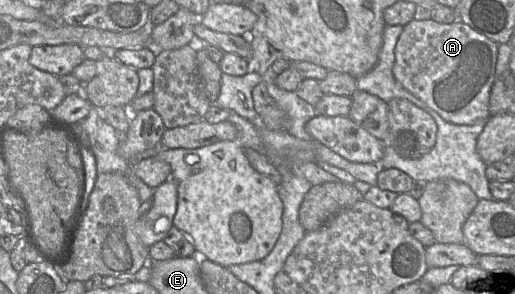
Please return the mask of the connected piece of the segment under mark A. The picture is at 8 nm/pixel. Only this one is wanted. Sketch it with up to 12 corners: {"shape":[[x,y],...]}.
{"shape":[[413,19],[393,76],[445,121],[490,117],[498,45]]}

